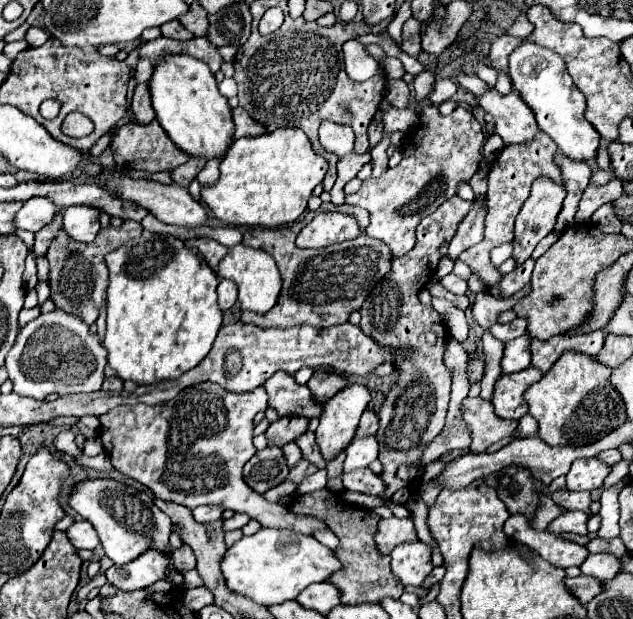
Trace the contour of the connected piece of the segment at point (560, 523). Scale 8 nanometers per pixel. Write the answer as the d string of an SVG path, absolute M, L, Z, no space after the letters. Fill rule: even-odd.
M564 511L560 517L556 517L548 527L546 531L548 533L564 533L564 531L572 531L572 533L578 533L578 535L586 535L586 521L588 521L588 515L584 511Z

